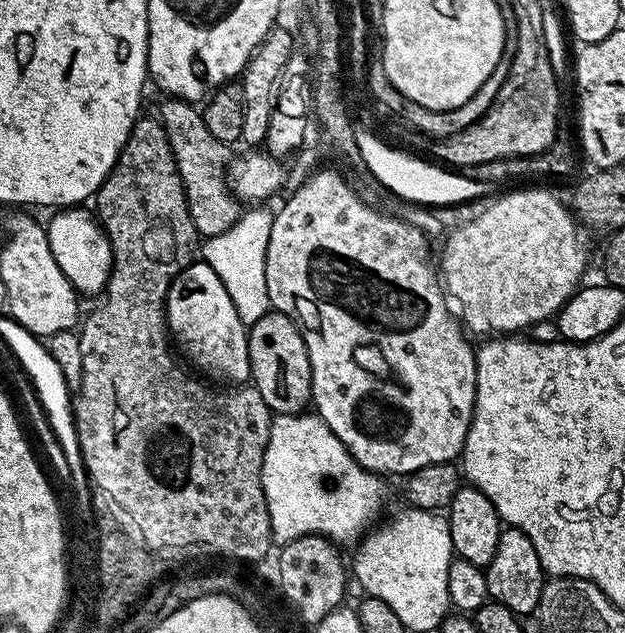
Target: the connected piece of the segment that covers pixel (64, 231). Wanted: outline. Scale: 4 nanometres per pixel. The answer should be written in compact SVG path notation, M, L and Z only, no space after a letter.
M63 208L46 223L49 248L53 252L53 260L65 272L65 276L80 295L102 295L107 288L111 275L111 241L107 238L102 225L83 211L83 208Z

